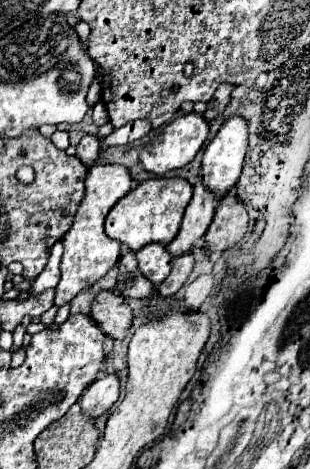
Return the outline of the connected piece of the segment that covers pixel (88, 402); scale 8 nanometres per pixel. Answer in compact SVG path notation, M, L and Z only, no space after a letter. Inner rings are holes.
M114 374L100 376L80 396L78 404L82 408L82 414L86 418L98 418L106 410L110 410L112 404L118 400L118 394L120 394L118 388L120 388L120 384L118 384L118 378Z

